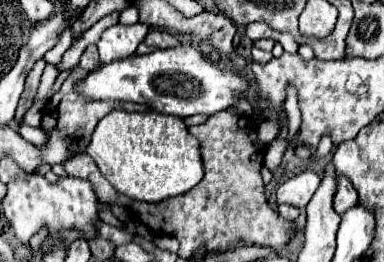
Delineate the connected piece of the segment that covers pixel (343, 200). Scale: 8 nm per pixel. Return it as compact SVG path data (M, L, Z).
M337 175L337 189L333 195L333 209L337 213L345 213L345 209L351 209L357 205L357 191L353 189L353 183L345 175Z

